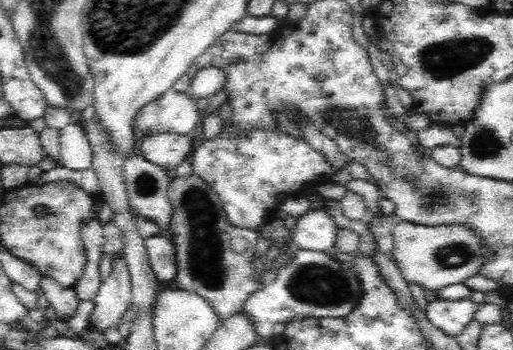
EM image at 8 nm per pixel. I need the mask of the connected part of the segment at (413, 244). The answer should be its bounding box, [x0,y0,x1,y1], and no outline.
[392,220,492,297]

